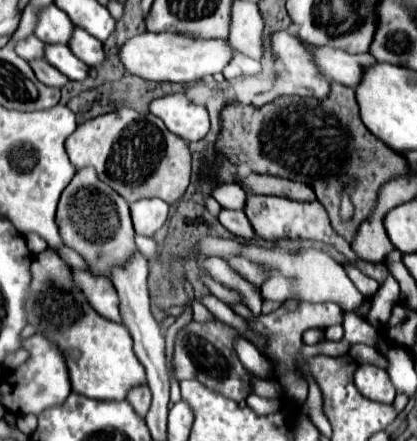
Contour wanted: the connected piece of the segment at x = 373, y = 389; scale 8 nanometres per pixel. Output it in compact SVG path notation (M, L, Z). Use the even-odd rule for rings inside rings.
M359 365L355 383L361 395L379 403L393 403L397 394L387 371L375 365Z

